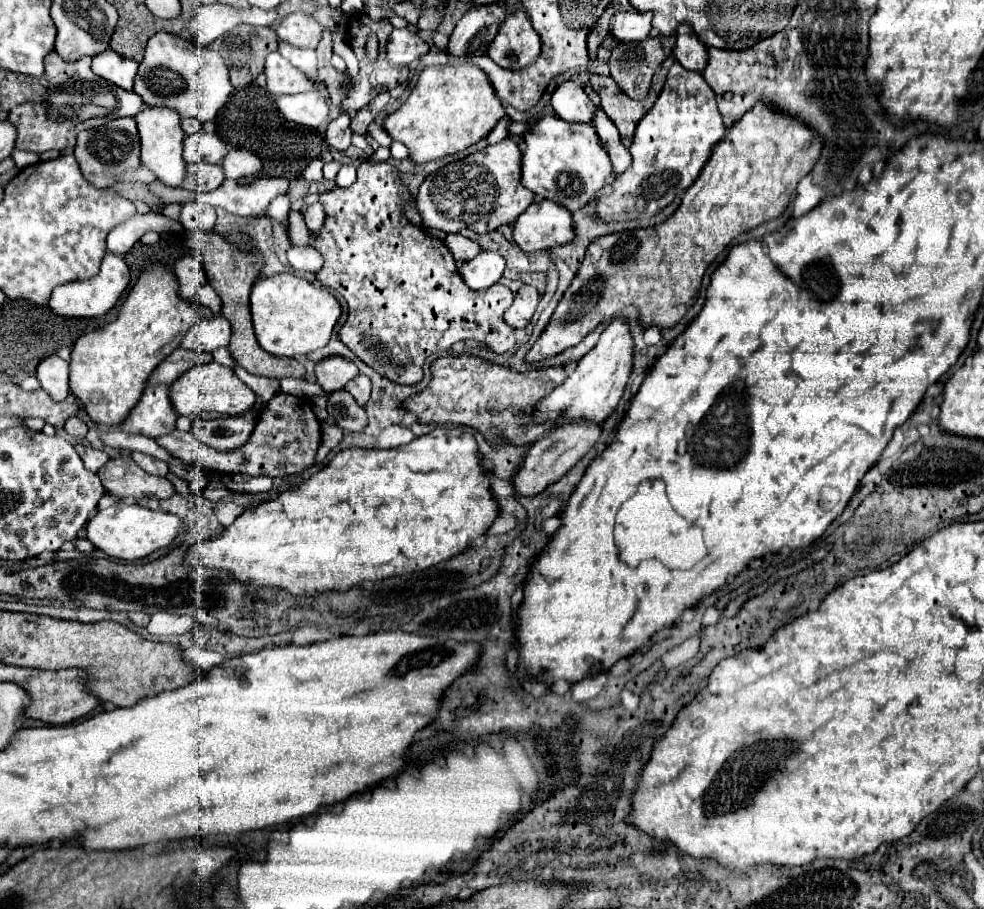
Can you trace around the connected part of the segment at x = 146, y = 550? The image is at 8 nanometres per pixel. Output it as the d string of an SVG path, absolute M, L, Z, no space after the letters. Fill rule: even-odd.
M117 500L113 506L99 510L87 522L85 528L87 528L87 540L91 540L93 546L103 550L105 554L121 560L139 560L153 554L159 548L169 546L183 532L183 522L175 514L143 508L139 504L125 504Z

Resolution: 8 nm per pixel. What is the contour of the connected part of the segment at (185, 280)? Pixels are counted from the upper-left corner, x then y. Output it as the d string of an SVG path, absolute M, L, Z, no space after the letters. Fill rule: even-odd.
M197 253L182 257L175 264L173 274L179 282L179 298L183 300L191 300L197 294L197 290L207 282L201 258Z

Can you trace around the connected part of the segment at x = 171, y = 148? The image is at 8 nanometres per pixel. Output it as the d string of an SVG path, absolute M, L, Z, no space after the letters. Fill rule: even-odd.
M145 108L137 116L139 136L141 136L141 164L147 166L159 182L171 188L183 188L187 162L183 160L183 130L179 124L179 114L175 110L165 108Z

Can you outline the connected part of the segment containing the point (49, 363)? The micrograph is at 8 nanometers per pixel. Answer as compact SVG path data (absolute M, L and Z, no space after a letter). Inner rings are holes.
M57 354L47 356L37 366L37 378L41 382L41 388L57 402L71 394L71 390L69 390L69 362L61 360Z

